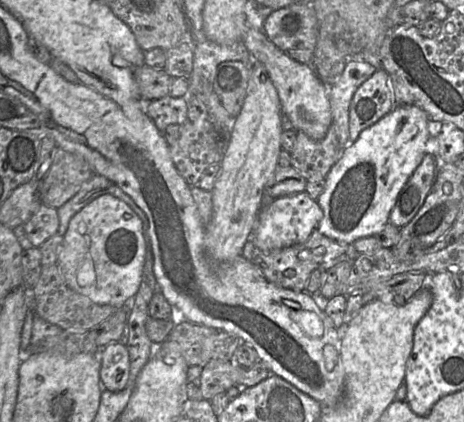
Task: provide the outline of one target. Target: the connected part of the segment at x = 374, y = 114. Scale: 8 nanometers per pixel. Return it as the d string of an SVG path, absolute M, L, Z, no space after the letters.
M378 69L355 92L349 111L349 142L377 123L395 107L392 81L384 69Z

